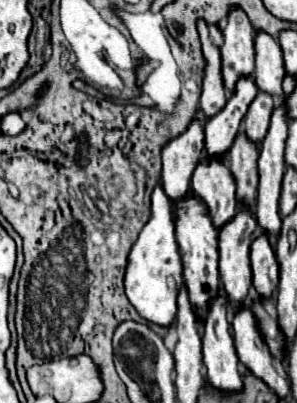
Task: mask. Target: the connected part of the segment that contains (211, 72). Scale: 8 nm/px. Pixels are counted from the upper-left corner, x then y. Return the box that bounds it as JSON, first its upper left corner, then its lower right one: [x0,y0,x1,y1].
[198,18,228,118]

